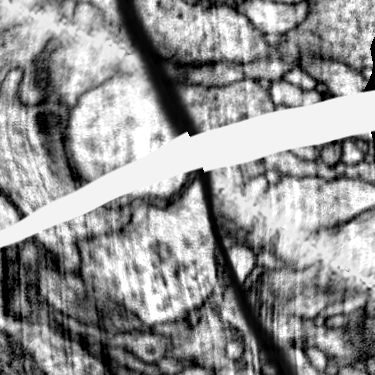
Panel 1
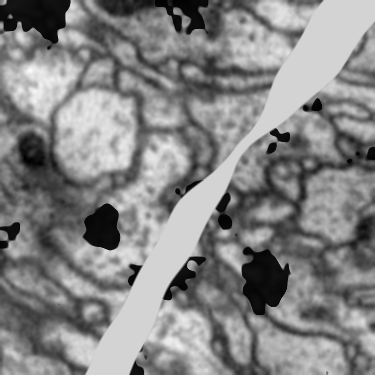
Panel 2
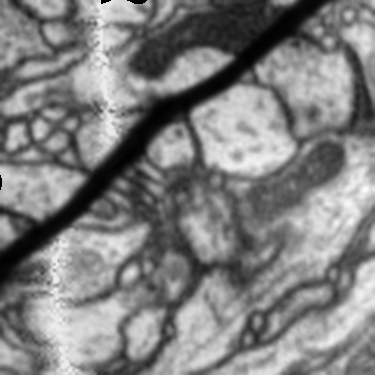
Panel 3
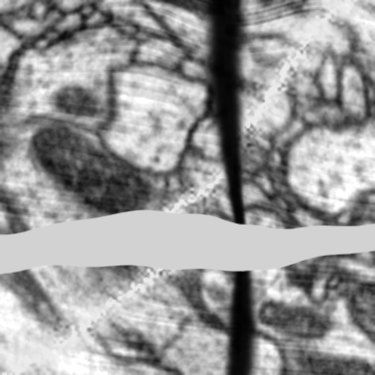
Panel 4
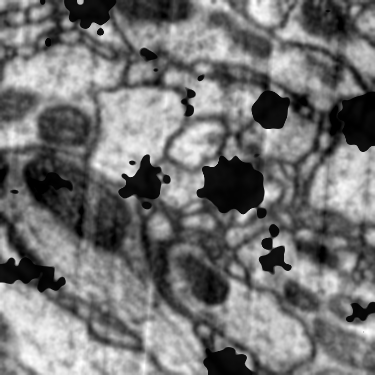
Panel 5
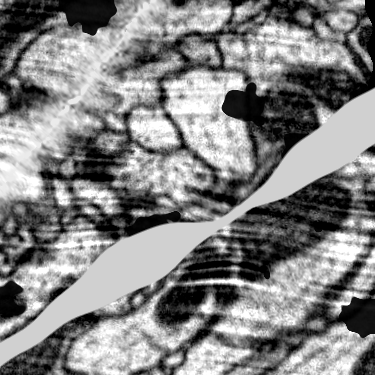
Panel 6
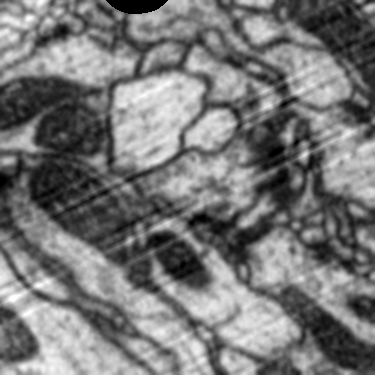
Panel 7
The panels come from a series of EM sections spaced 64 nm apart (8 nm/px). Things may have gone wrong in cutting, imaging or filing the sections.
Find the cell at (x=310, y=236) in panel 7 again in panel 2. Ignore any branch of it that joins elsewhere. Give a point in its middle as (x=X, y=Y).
(x=255, y=240)

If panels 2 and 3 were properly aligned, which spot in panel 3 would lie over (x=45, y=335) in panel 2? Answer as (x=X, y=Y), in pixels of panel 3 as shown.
(x=301, y=348)

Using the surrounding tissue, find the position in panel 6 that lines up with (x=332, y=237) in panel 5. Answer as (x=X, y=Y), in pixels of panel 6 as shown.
(x=28, y=235)

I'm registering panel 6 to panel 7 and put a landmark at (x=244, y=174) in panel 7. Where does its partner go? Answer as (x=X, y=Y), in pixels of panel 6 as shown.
(x=113, y=168)

